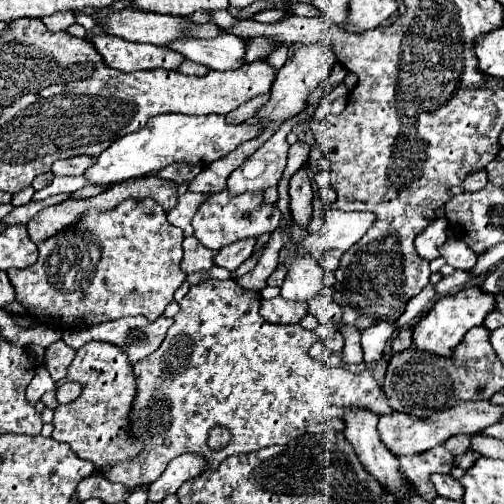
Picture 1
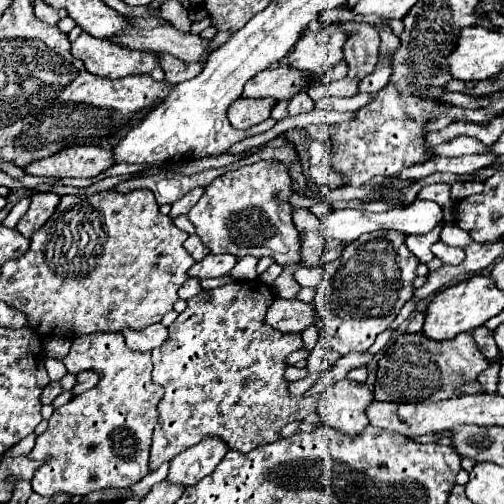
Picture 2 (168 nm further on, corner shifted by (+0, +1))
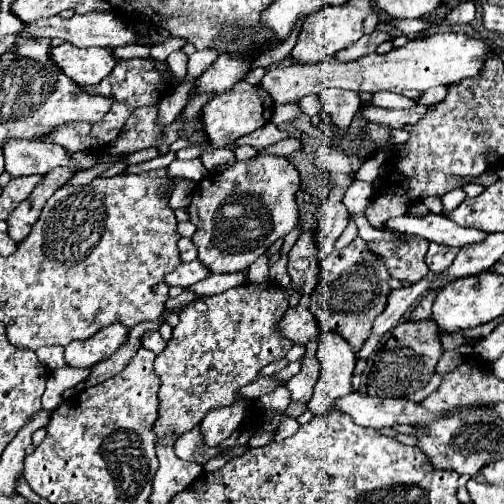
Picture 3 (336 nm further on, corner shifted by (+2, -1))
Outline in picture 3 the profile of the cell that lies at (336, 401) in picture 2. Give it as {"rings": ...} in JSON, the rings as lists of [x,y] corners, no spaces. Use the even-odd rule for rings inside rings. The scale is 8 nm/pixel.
{"rings":[[[320,332],[316,356],[322,364],[322,372],[314,386],[314,396],[308,402],[308,410],[314,414],[324,414],[334,408],[334,400],[338,396],[354,392],[350,380],[356,360],[352,348],[348,348],[344,338],[336,336],[336,332]]]}

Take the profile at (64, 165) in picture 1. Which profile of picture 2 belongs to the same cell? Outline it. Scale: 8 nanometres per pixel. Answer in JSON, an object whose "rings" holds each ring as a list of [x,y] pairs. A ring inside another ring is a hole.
{"rings":[[[70,146],[42,162],[32,162],[24,170],[32,176],[72,176],[92,178],[112,166],[112,150],[102,146]]]}

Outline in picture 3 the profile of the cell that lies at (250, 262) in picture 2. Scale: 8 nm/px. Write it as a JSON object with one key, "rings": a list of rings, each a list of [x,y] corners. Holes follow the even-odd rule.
{"rings":[[[234,272],[234,274],[210,274],[206,276],[206,280],[190,286],[190,290],[194,294],[218,294],[218,292],[224,292],[228,288],[234,288],[234,286],[242,286],[244,282],[244,274],[242,272]]]}

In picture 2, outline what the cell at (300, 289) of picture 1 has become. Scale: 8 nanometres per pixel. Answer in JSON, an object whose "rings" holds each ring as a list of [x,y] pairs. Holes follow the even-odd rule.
{"rings":[[[260,160],[252,166],[234,168],[214,178],[208,184],[204,196],[198,200],[198,204],[188,212],[188,218],[196,226],[196,234],[200,236],[202,244],[212,254],[234,254],[236,258],[242,258],[246,254],[268,254],[280,266],[300,266],[302,244],[300,244],[300,234],[292,222],[292,206],[288,204],[290,194],[292,188],[290,188],[290,176],[286,172],[286,166],[274,160]]]}

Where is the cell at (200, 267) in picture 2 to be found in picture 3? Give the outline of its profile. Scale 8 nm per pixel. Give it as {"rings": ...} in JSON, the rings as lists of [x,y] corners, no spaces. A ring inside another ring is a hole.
{"rings":[[[188,262],[188,264],[180,264],[174,272],[170,272],[164,282],[168,286],[182,286],[182,288],[188,288],[200,280],[204,280],[208,276],[208,270],[198,262]]]}

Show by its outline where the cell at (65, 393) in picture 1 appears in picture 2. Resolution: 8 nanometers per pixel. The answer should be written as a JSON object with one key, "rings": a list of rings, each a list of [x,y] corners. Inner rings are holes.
{"rings":[[[80,372],[78,376],[76,376],[76,384],[74,384],[74,388],[72,388],[72,394],[82,394],[82,392],[88,392],[90,388],[94,388],[98,384],[98,374],[94,374],[94,372]]]}

